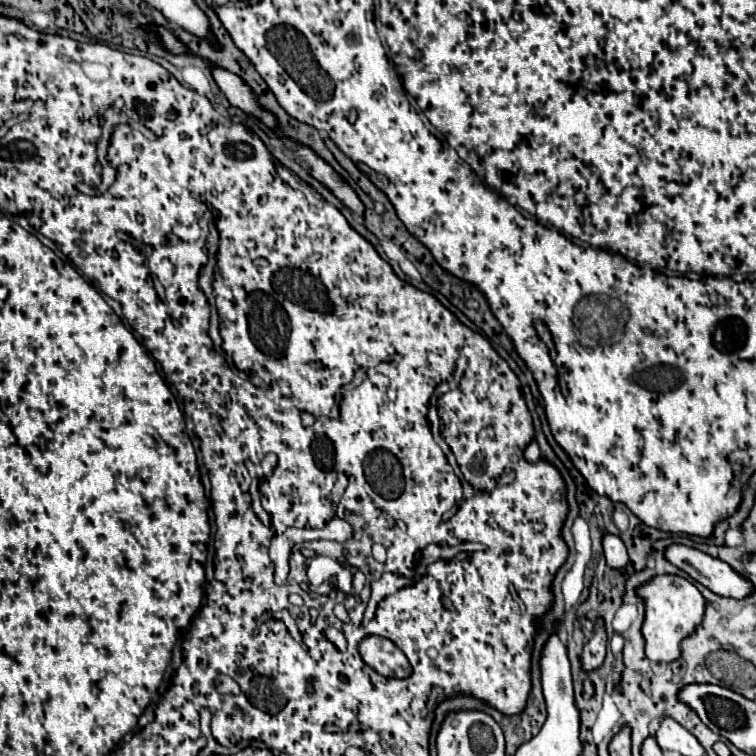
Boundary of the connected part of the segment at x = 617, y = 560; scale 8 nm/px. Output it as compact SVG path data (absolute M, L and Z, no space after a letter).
M604 534L602 536L602 548L604 548L604 556L606 556L608 566L612 566L612 568L624 568L626 566L626 548L618 536Z

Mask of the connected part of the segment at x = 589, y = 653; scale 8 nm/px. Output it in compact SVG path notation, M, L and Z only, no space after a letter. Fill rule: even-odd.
M598 622L596 634L590 638L590 642L582 650L582 656L580 656L582 670L592 672L600 668L604 662L604 656L606 656L606 632L604 632L604 624Z

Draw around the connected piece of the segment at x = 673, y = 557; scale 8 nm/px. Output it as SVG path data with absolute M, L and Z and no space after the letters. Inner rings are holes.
M672 544L666 548L664 556L670 564L684 570L688 576L718 596L746 598L752 594L752 584L746 578L740 578L740 574L736 574L726 562L712 558L710 554L690 546Z

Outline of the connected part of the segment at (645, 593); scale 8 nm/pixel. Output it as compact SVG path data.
M662 574L652 576L642 586L636 588L636 594L644 600L644 622L642 622L642 638L644 652L654 662L672 662L680 656L680 640L700 624L704 616L704 598L698 588L682 576Z

